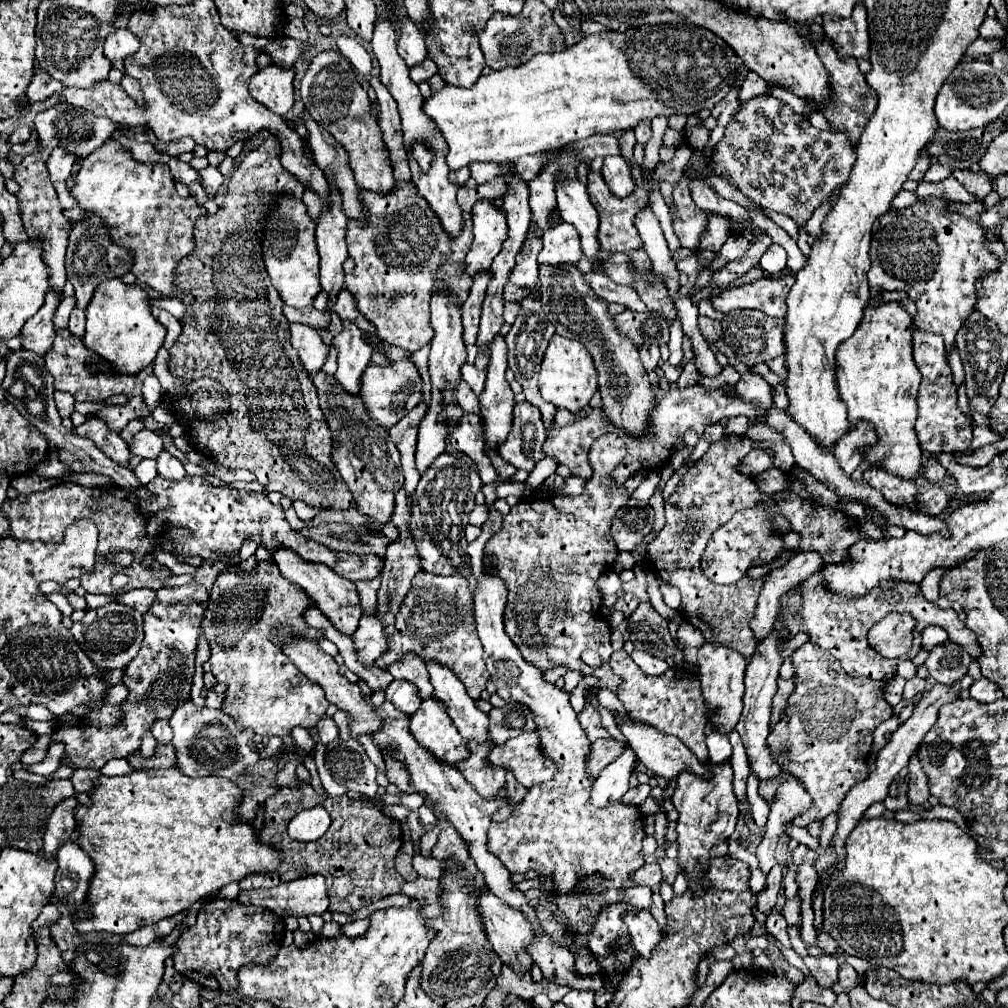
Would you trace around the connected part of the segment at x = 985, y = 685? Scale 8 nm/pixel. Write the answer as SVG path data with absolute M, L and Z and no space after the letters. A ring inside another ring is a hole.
M981 678L981 680L973 682L973 686L969 688L969 692L971 692L971 698L973 698L973 700L979 700L979 702L983 702L983 704L995 702L995 700L1003 698L1001 688L999 688L995 682L991 682L989 678Z

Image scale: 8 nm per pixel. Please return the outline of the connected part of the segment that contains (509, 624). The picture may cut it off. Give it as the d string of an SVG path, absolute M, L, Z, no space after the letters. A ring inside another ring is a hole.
M603 434L595 440L595 444L589 450L589 464L593 468L591 478L585 480L585 490L579 496L547 496L547 498L525 498L511 506L509 514L503 516L503 526L497 534L489 538L485 544L485 556L493 556L491 566L487 566L487 572L495 578L501 578L507 586L509 600L505 606L505 632L515 642L515 646L521 650L523 658L531 664L539 666L541 670L555 668L559 664L569 666L571 670L579 670L585 676L593 674L601 682L593 692L599 688L609 688L615 692L615 686L619 686L619 678L613 674L607 660L613 654L611 648L611 630L606 619L600 616L601 592L597 588L599 576L609 570L619 554L615 540L611 536L611 522L615 518L615 512L629 502L629 492L623 484L613 480L613 470L621 464L623 456L627 454L627 448L623 444L623 438L617 434ZM533 628L535 638L539 640L533 644ZM585 650L595 650L603 658L601 668L591 668L581 660L581 654Z

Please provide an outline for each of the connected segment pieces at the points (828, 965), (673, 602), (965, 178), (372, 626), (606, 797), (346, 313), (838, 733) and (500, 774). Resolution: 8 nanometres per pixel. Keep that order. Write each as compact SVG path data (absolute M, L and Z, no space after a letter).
M808 955L803 958L803 961L812 977L814 977L820 986L830 988L835 984L835 980L837 980L837 968L839 968L837 957L831 955L813 957Z
M661 584L661 592L663 592L663 598L665 598L665 604L673 610L679 608L679 602L681 602L681 596L679 596L679 590L671 584Z
M953 170L953 176L965 186L969 194L973 194L979 200L985 200L985 196L991 194L993 190L993 182L985 174L973 174L969 170Z
M363 616L353 638L361 654L359 660L365 664L373 664L375 658L387 652L387 638L383 634L383 624L379 622L377 616Z
M625 748L623 754L601 770L595 780L591 800L595 806L607 806L607 802L619 800L629 790L629 780L635 772L637 756L631 748Z
M343 288L343 290L339 292L337 302L335 302L335 312L337 312L337 316L339 316L341 320L351 320L351 322L355 322L363 332L375 330L375 328L371 326L371 322L357 310L355 298L351 296L351 292L349 292L347 288Z
M803 644L801 648L797 648L791 654L791 662L795 668L795 678L793 678L795 690L789 696L789 708L787 708L785 716L777 722L777 726L771 730L771 734L767 738L767 748L773 752L777 764L781 766L781 774L777 778L759 782L759 796L767 802L773 802L777 796L777 788L789 776L797 778L797 782L801 782L803 788L813 798L813 804L805 814L797 816L793 820L793 824L807 826L813 820L821 820L821 818L829 816L831 812L837 812L843 798L851 790L851 786L855 786L857 782L867 778L867 760L869 760L871 746L873 746L873 732L881 722L891 718L893 708L889 706L889 702L883 696L883 682L865 678L865 676L861 676L861 678L849 676L839 666L839 662L835 658L831 658L831 654L827 654L823 648L819 648L815 644Z
M487 738L485 742L471 740L467 746L469 746L469 758L457 762L455 766L461 770L465 780L479 792L479 796L491 800L505 784L505 768L489 764L487 758L495 744L491 742L491 738Z

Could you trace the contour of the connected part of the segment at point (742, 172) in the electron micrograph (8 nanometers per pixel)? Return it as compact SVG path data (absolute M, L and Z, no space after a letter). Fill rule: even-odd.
M757 96L751 98L745 106L739 106L735 122L727 126L725 136L715 146L715 156L711 158L715 174L721 174L759 206L785 214L793 218L797 224L807 222L813 210L829 198L831 190L847 182L853 164L855 150L851 150L851 144L847 142L845 134L817 130L805 116L793 112L793 108L789 108L773 96Z

